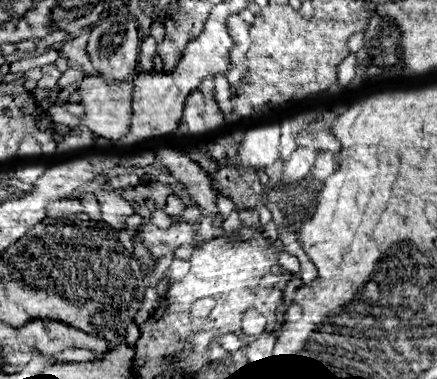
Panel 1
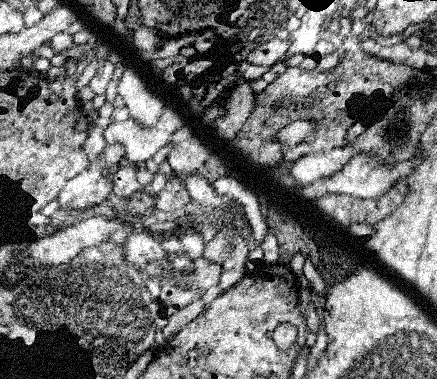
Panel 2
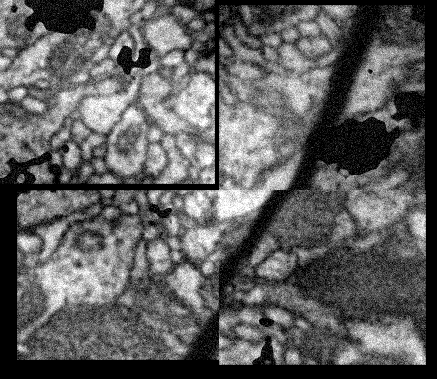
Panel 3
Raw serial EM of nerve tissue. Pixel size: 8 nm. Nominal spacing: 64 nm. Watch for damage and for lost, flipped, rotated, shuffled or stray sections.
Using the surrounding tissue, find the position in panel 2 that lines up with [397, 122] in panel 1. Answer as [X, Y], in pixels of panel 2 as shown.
[410, 261]

